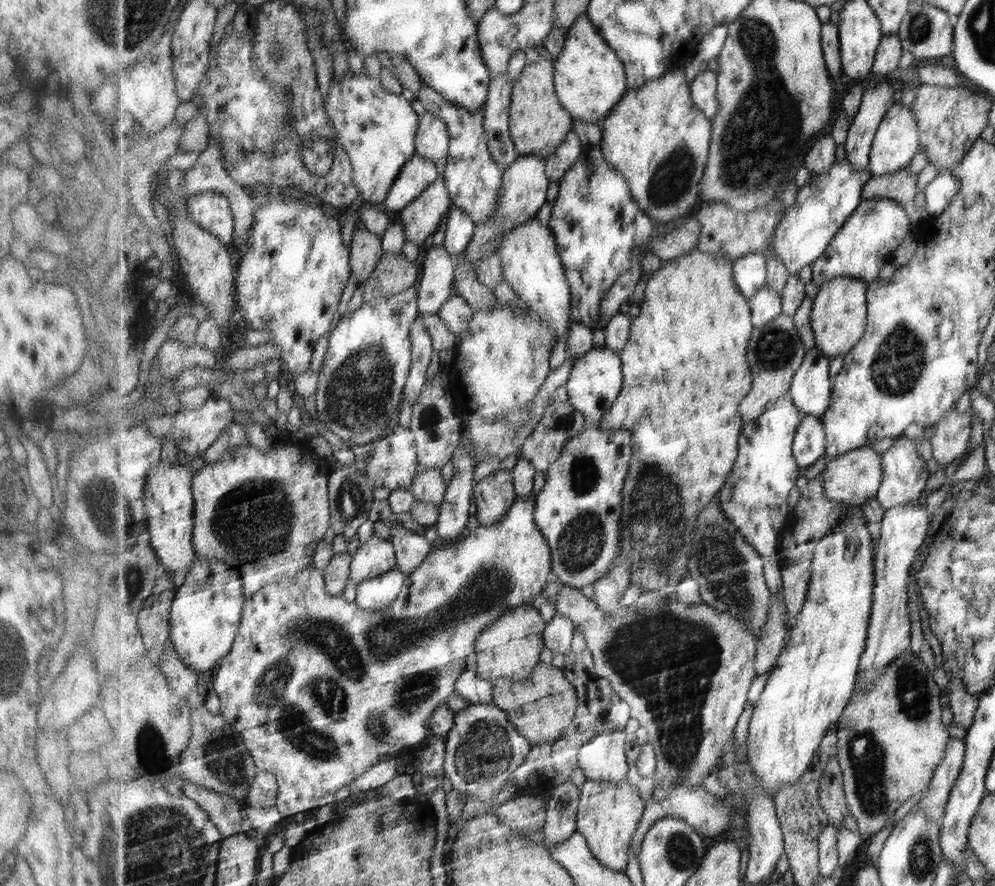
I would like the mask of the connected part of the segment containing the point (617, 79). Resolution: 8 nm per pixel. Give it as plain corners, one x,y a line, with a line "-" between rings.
588,14
580,16
565,34
564,47
555,60
556,93
574,119
600,125
629,91
625,62
609,47

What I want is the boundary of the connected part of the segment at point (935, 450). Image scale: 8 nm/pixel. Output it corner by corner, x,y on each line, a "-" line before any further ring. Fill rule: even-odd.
973,408
961,414
954,409
943,421
937,423
930,438
932,454
935,461
943,468
953,464
966,455
967,443
971,438
971,415

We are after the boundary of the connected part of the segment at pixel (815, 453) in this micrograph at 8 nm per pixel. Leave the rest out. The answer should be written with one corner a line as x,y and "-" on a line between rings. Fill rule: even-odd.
804,415
792,446
793,455
801,468
813,466
819,458
827,458
828,436
822,418

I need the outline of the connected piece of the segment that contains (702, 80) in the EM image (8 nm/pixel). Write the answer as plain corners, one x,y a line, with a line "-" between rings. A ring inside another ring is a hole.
705,70
698,72
691,84
692,99
695,100
696,107
710,119
720,111
719,93
716,92
718,78
717,71

